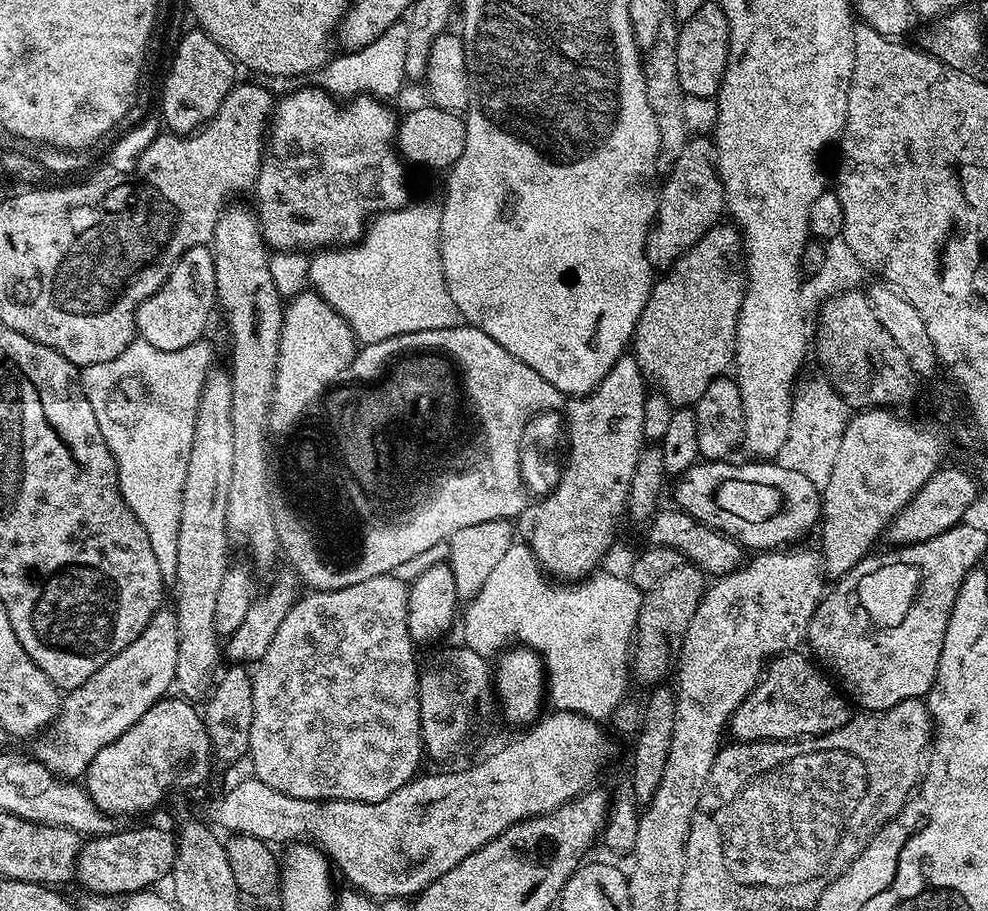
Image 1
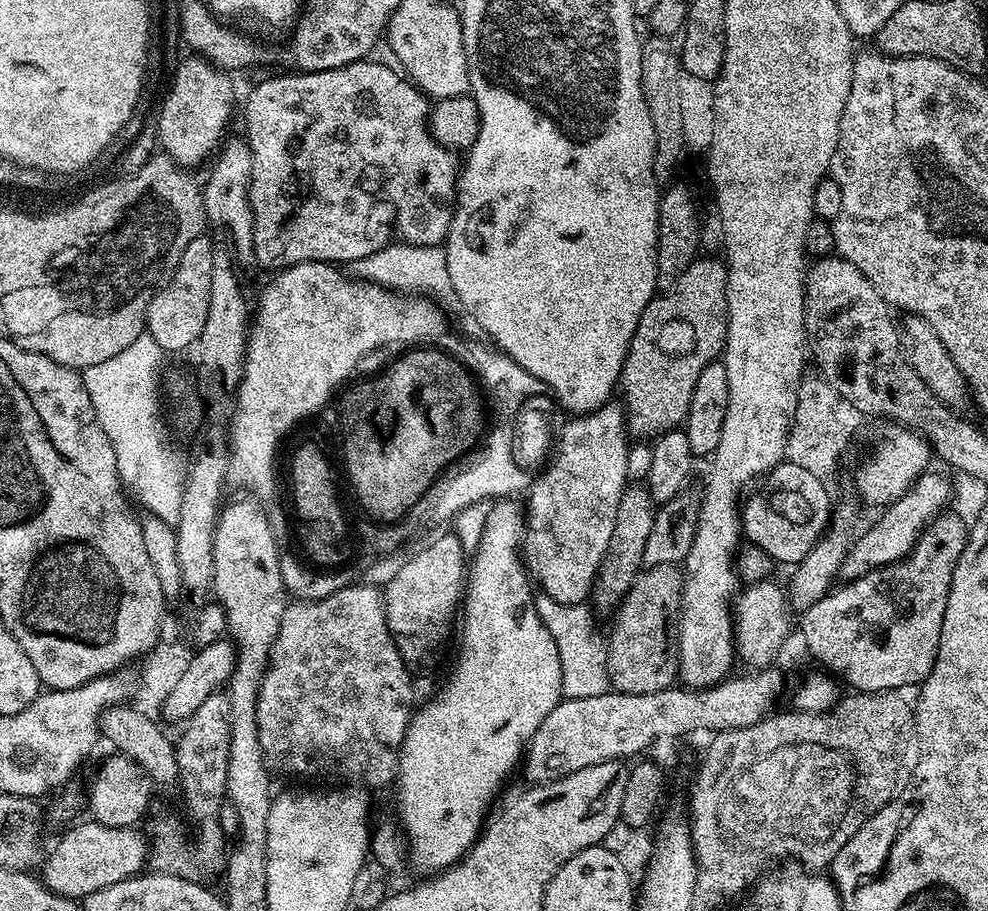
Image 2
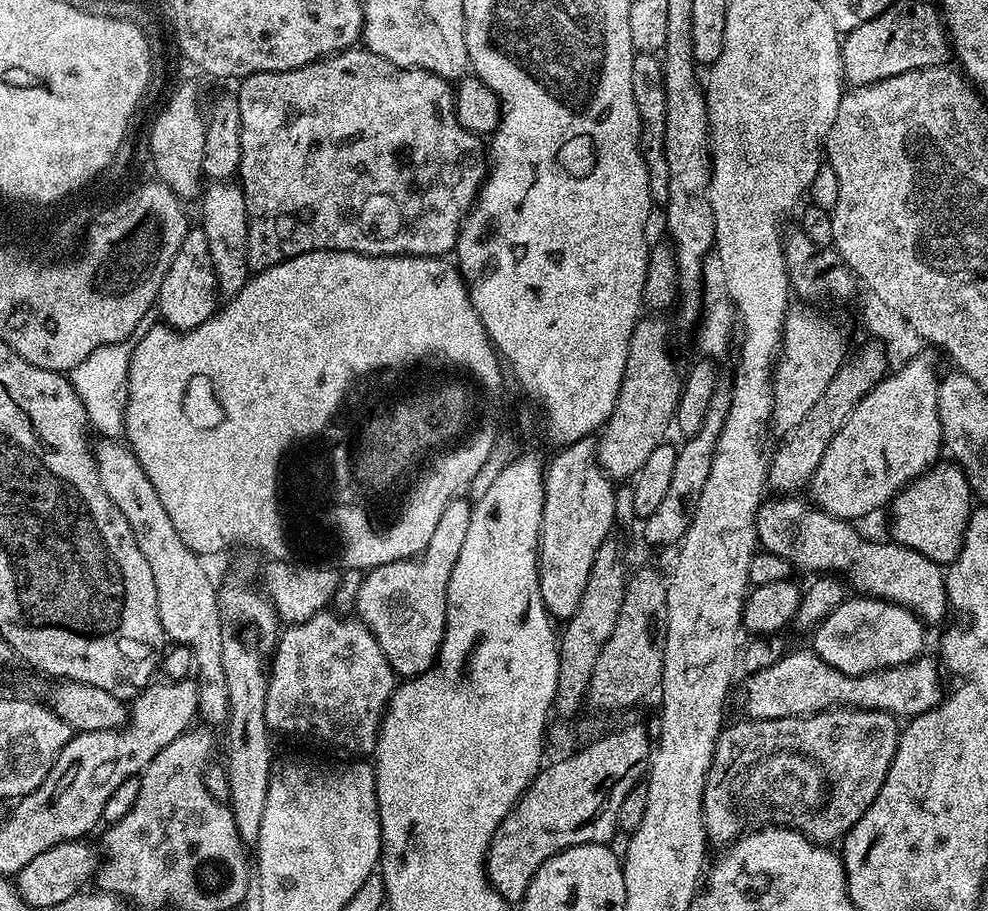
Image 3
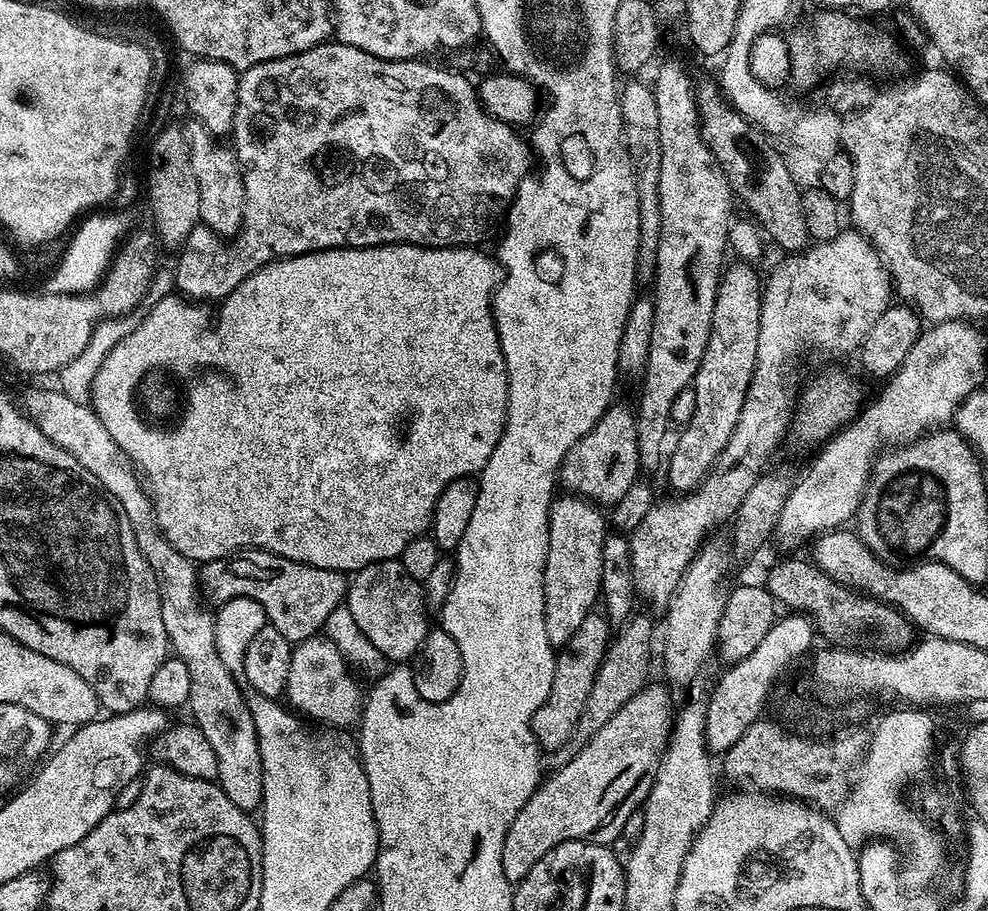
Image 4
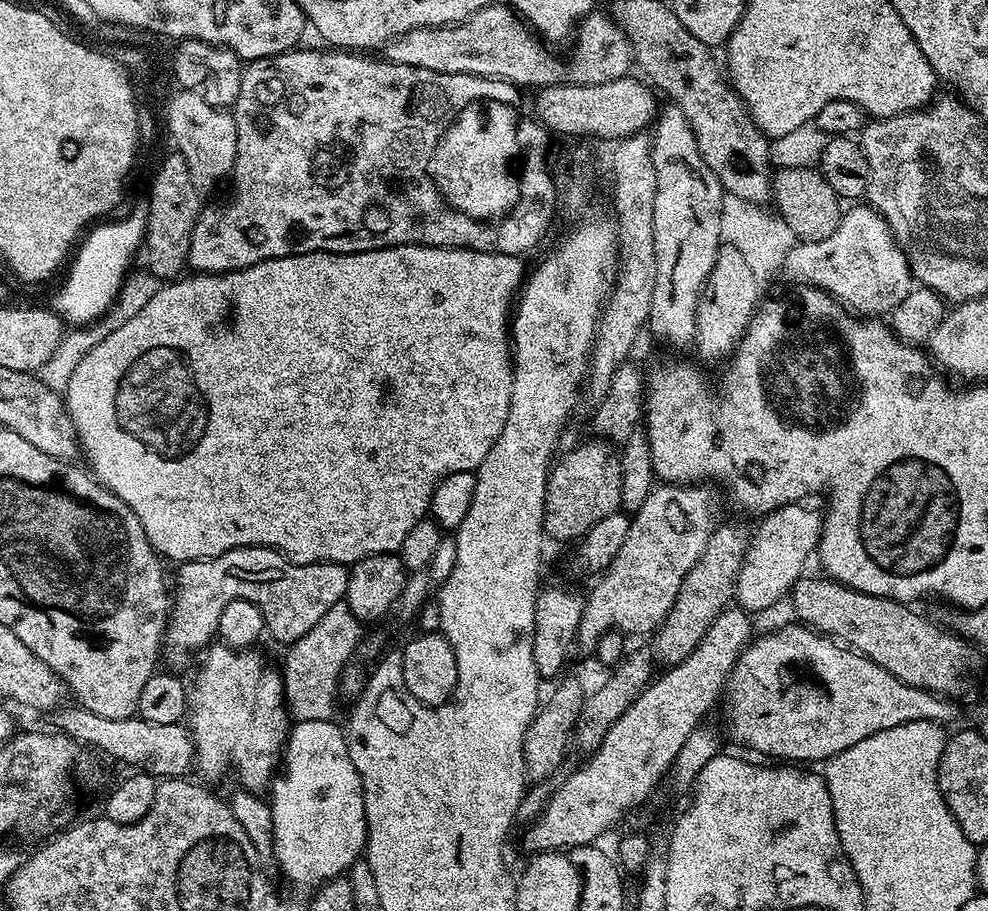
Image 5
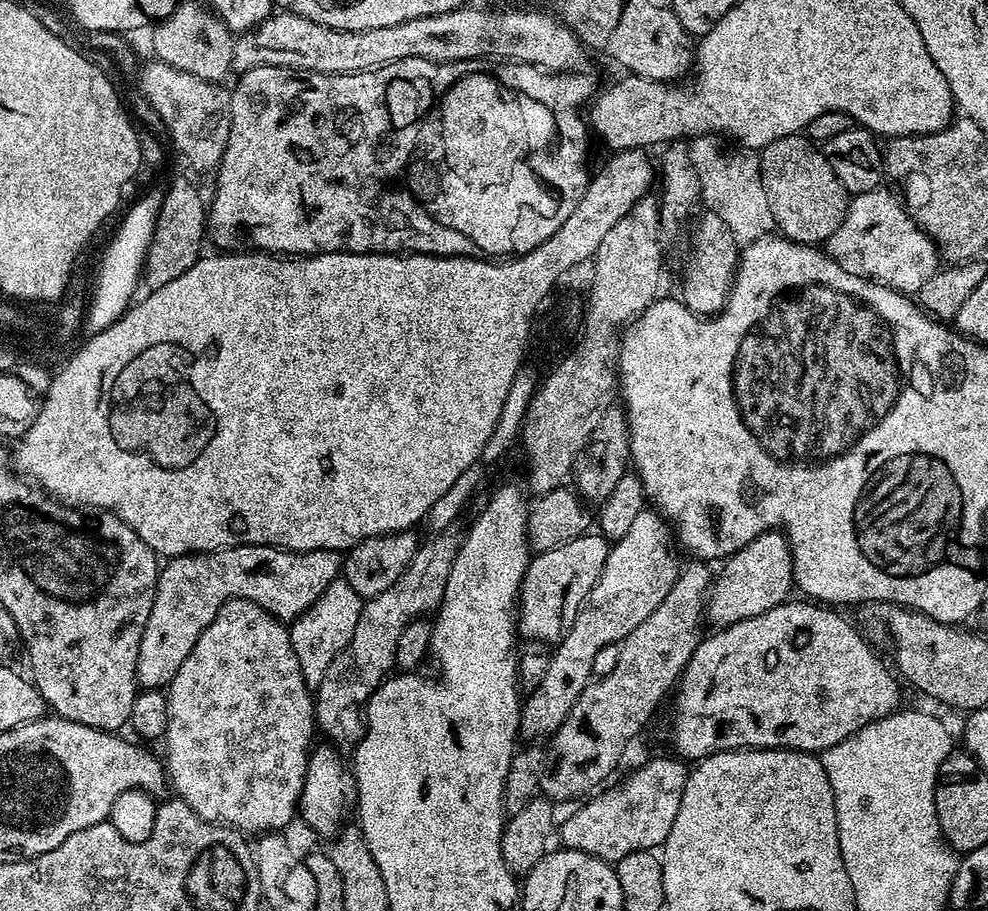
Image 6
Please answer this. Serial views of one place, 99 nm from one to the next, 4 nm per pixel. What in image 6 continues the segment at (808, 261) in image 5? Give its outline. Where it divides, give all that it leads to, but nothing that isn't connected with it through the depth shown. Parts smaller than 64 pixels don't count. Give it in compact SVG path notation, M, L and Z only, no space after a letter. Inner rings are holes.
M881 186L869 192L857 192L849 199L846 218L842 218L842 226L838 226L835 234L826 241L826 251L847 272L871 278L896 292L918 294L922 285L941 267L942 260L934 241L916 227L916 221L906 211L901 197L895 191L887 192L886 188Z

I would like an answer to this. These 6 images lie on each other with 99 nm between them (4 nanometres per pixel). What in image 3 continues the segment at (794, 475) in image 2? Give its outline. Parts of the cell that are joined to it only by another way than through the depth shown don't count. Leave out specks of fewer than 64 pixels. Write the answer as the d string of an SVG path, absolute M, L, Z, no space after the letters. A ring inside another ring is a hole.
M780 494L775 498L776 500L771 500L771 498L765 499L761 503L760 508L756 512L756 539L758 541L759 547L765 552L773 552L778 554L778 558L786 558L786 562L790 562L793 569L800 570L800 568L805 568L806 571L812 572L811 574L845 574L848 572L847 579L850 581L852 579L852 584L860 592L865 592L868 596L877 596L880 600L889 600L889 605L899 606L901 609L907 610L920 617L921 621L925 625L931 626L931 624L936 624L944 615L949 615L950 605L948 603L948 591L944 585L946 579L946 572L941 565L937 564L935 560L926 558L918 550L913 548L907 548L901 544L895 542L887 542L888 544L879 544L876 540L867 540L862 533L856 529L857 525L855 523L849 522L847 520L839 520L837 516L832 516L829 512L824 512L821 508L813 506L807 499L799 500L800 496L796 494Z

